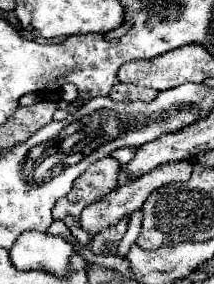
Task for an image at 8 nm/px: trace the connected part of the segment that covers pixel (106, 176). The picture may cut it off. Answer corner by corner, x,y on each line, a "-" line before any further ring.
112,157
100,159
92,163
76,181
72,191
58,199
54,205
54,219
60,219
66,223
66,227
72,231
74,239
82,245
90,243
90,235
80,227
80,213
90,203
104,197
114,185
118,183
120,163

